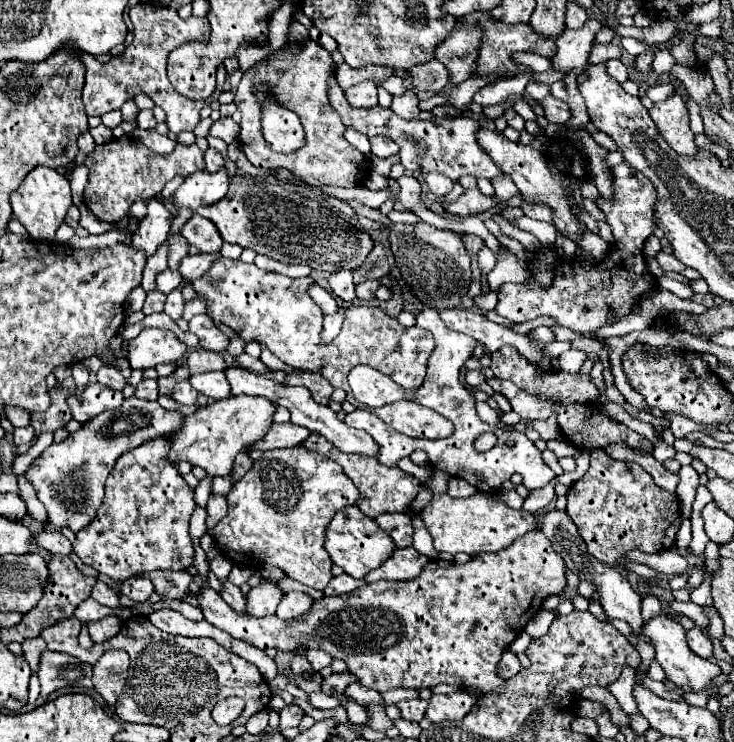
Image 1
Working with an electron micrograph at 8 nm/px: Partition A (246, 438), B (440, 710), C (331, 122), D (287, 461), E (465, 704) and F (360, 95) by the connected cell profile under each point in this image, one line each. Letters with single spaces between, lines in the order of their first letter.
A
B E
C
D
F

